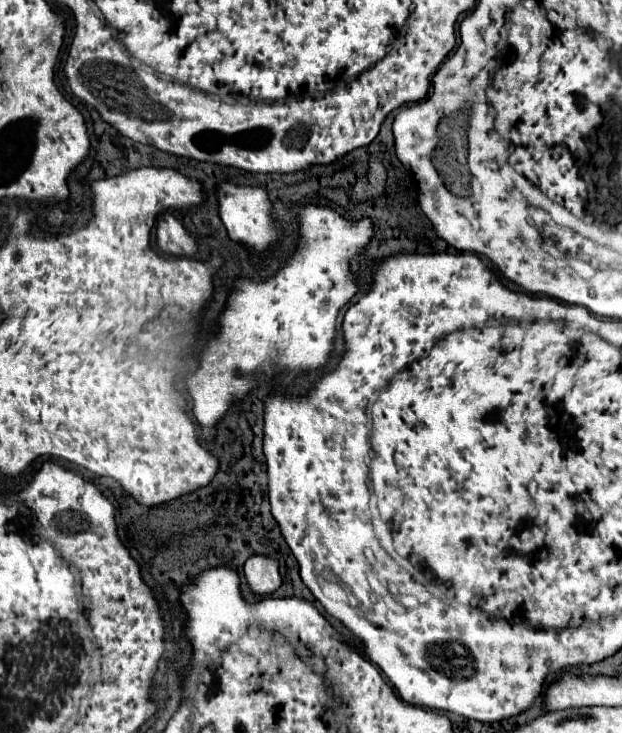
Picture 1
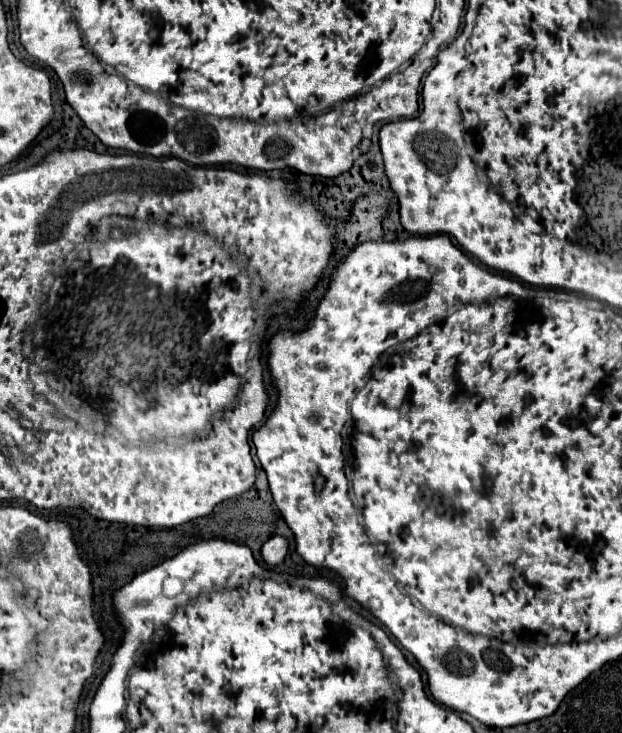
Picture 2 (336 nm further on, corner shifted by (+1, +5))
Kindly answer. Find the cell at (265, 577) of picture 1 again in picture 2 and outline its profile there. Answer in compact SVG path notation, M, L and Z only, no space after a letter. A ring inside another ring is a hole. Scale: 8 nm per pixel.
M272 536L262 546L262 558L268 566L278 566L286 554L288 554L288 540L284 536Z

